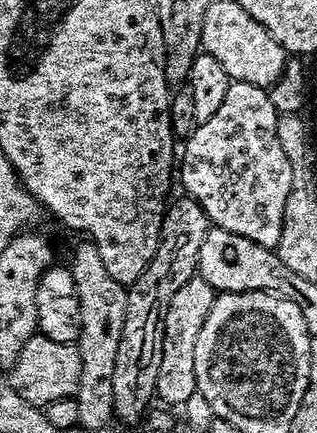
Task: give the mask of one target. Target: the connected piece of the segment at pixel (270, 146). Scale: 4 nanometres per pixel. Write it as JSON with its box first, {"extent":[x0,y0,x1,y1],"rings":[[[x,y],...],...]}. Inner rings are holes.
{"extent":[177,80,293,250],"rings":[[[236,80],[229,86],[229,94],[225,94],[225,102],[221,102],[217,114],[213,114],[213,118],[209,118],[209,122],[204,124],[196,124],[195,132],[192,136],[186,137],[184,146],[181,148],[181,159],[177,164],[177,180],[183,183],[183,188],[190,199],[195,200],[201,206],[201,210],[205,210],[208,221],[216,228],[224,228],[233,234],[241,234],[241,238],[249,238],[253,242],[257,242],[263,248],[272,250],[278,249],[281,242],[281,232],[283,230],[283,219],[285,218],[285,204],[291,193],[293,186],[293,170],[291,169],[291,160],[285,154],[285,150],[281,148],[281,138],[277,136],[279,126],[280,112],[275,109],[271,101],[271,93],[268,89],[259,88],[255,84],[249,82],[241,82]]]}

